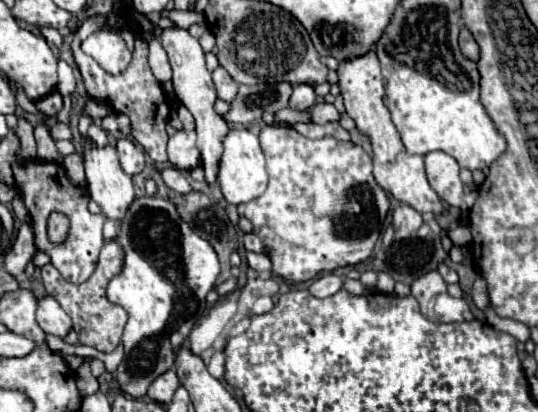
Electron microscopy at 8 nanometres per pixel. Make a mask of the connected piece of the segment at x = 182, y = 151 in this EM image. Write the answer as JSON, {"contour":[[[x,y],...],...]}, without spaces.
{"contour":[[[177,131],[167,145],[169,163],[177,169],[191,169],[199,165],[199,149],[195,145],[195,131]]]}

